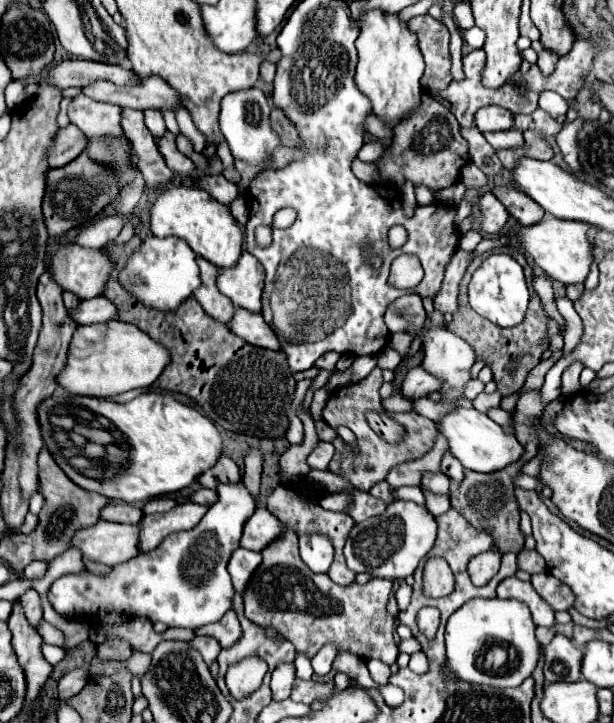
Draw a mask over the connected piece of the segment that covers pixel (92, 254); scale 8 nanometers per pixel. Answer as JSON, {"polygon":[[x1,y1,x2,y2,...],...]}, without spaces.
{"polygon":[[78,244,60,246,48,264,52,280,80,300,100,296,110,270,112,258,104,256,104,250,80,248]]}

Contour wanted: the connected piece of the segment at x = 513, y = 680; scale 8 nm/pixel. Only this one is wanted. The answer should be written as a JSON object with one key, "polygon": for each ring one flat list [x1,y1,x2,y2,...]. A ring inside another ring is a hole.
{"polygon":[[490,598,490,600,468,600,460,606,446,624,446,664,444,664,444,678,446,680,464,680,470,684,486,684,494,688,512,688,520,686,536,668,540,658,540,644,534,636,536,626,532,624,532,616,528,606,516,598],[496,650,506,652,506,660,496,666]]}

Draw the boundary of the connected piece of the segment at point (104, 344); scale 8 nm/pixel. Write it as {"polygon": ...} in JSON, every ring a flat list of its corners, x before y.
{"polygon":[[108,320,102,324,78,326,70,348,64,370,56,376,56,382,70,394,110,398,134,388,148,388,168,364,168,352,164,346,150,340,140,328,120,322]]}

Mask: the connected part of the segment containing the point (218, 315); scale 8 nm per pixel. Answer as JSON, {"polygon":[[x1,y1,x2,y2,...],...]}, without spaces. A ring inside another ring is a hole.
{"polygon":[[196,256,196,262,200,266,202,284,194,292,194,298,200,302,200,306,206,310,208,316,212,316,218,322,228,324,228,320,232,320,232,316,234,316,234,304,224,294,220,294,220,290,216,288,218,268,212,262,204,260,202,256]]}

